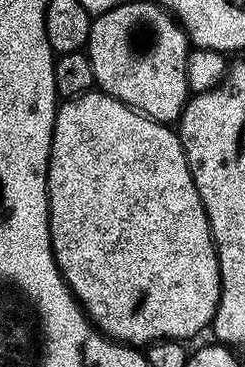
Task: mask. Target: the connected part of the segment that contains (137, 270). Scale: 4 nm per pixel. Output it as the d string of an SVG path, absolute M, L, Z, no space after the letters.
M91 92L81 94L78 98L65 99L54 114L46 187L50 201L50 239L54 259L68 288L85 310L87 318L102 331L105 337L119 344L129 344L138 348L143 344L159 342L161 338L191 340L190 338L196 337L205 326L207 329L213 323L214 313L220 300L218 257L214 238L210 234L208 216L204 212L200 192L196 192L196 184L192 180L192 172L188 168L188 160L184 156L184 148L178 139L177 129L171 128L167 123L147 118L145 114L125 106L123 102L116 100L110 94Z

